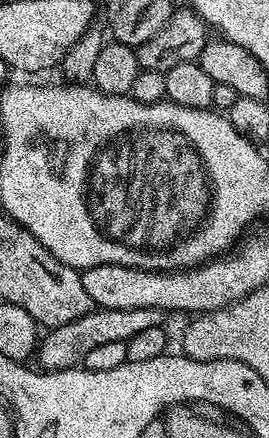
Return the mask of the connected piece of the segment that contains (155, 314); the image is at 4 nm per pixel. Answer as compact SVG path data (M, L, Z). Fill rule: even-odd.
M101 307L93 309L86 317L80 317L78 321L72 321L70 325L53 327L48 335L39 340L38 359L39 366L45 372L70 371L79 368L84 362L86 353L90 353L98 345L107 345L114 341L127 343L130 337L142 333L145 329L161 326L166 319L165 312L154 309L106 309Z

